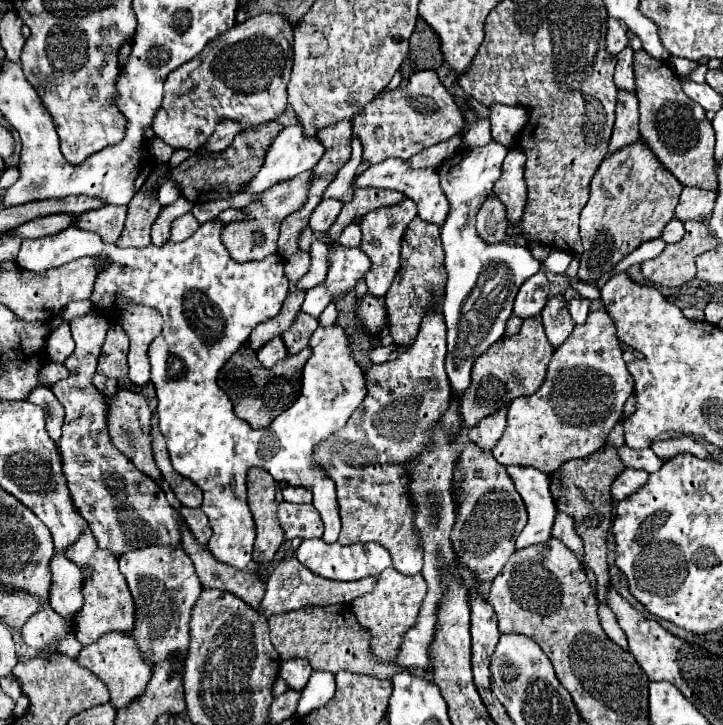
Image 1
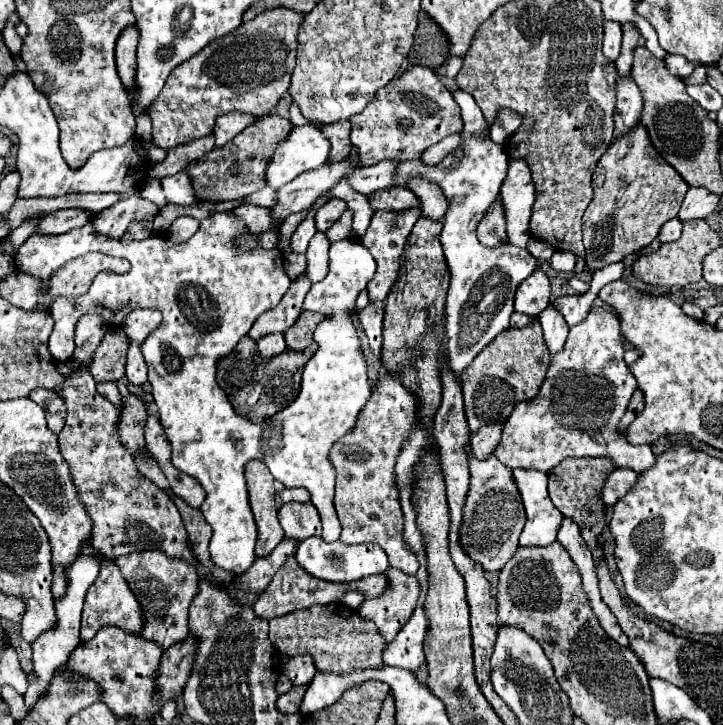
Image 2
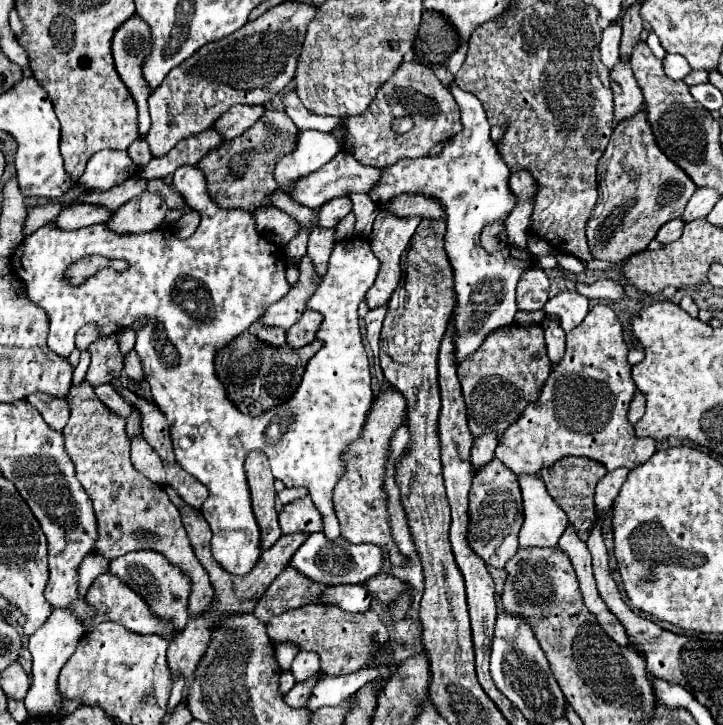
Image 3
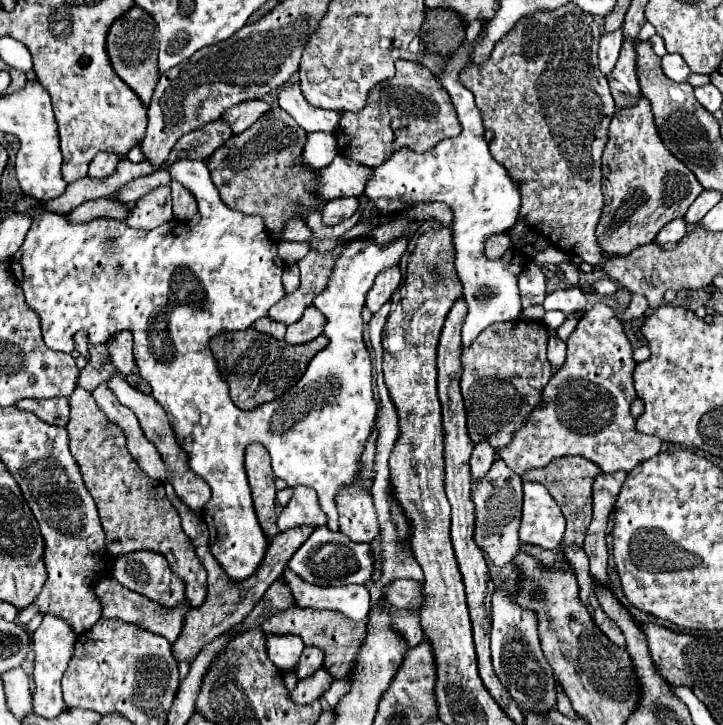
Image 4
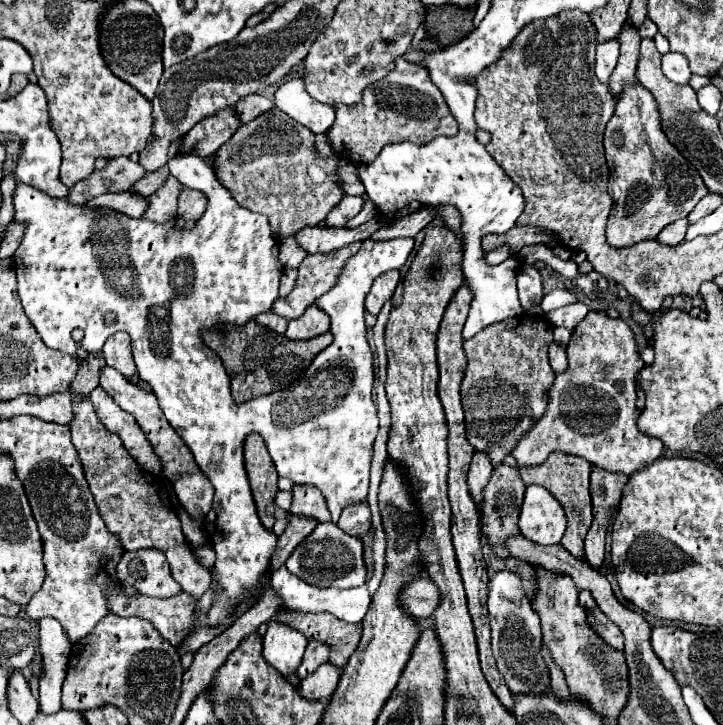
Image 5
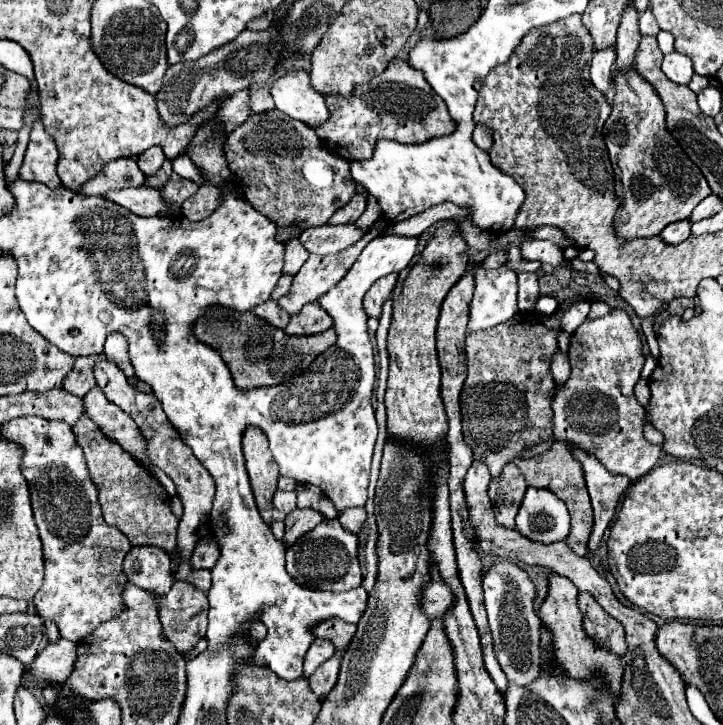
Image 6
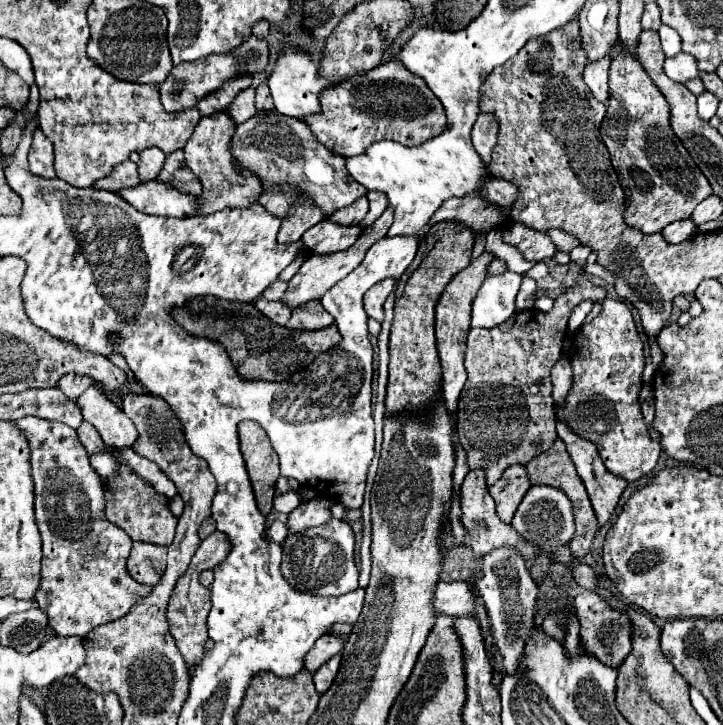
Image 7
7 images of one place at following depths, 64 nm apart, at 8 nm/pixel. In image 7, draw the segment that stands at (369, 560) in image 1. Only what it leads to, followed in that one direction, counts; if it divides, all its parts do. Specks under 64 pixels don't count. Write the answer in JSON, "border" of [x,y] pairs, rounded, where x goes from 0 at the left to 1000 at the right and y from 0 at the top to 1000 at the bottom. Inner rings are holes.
{"border":[[[456,717],[448,726],[426,728],[420,737],[398,737],[390,748],[390,794],[398,806],[429,822],[473,822],[495,811],[495,783],[490,778],[490,734],[476,717]]]}

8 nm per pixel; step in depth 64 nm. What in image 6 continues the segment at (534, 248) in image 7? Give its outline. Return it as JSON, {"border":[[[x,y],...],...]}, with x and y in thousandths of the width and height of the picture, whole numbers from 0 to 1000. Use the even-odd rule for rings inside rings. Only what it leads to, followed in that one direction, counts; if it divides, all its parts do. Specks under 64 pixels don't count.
{"border":[[[728,323],[728,326],[722,326],[719,345],[722,345],[722,353],[728,359],[744,359],[744,361],[755,361],[763,367],[790,370],[781,356],[777,356],[777,345],[761,331],[744,331],[744,328]]]}

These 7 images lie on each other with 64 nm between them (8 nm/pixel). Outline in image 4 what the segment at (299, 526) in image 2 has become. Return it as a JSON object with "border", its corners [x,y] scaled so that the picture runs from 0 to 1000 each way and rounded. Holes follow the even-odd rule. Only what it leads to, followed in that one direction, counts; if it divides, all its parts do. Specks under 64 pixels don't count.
{"border":[[[407,670],[407,681],[398,698],[385,712],[385,731],[393,734],[398,728],[426,723],[426,726],[445,726],[451,723],[451,712],[443,701],[440,684],[426,670]]]}

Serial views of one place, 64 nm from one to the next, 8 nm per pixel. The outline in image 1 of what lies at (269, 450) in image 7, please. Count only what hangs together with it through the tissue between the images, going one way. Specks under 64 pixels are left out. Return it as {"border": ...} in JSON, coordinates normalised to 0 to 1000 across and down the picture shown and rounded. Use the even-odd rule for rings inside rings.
{"border":[[[346,646],[343,651],[343,698],[354,720],[351,775],[373,775],[393,748],[393,734],[382,717],[382,662],[365,646]]]}

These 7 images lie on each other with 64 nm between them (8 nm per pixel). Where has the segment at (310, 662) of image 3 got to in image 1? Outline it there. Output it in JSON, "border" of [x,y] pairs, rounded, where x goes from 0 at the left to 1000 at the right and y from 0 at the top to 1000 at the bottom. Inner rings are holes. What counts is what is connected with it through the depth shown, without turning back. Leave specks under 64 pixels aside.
{"border":[[[415,908],[396,910],[390,913],[390,921],[387,921],[387,935],[393,935],[404,952],[418,952],[429,930],[432,930],[432,919],[426,916],[426,910],[415,910]]]}

